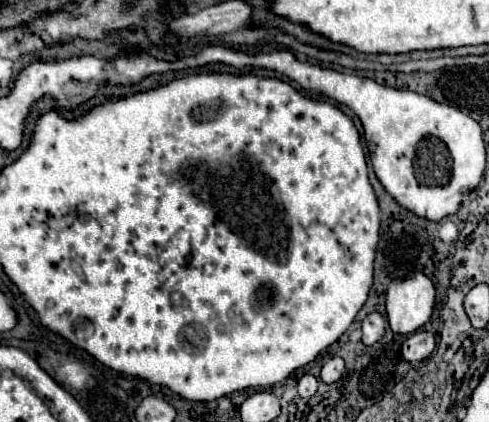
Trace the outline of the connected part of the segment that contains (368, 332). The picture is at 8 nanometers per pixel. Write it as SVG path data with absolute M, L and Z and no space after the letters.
M379 312L367 314L363 320L363 338L361 338L363 344L365 346L375 344L377 340L383 338L383 332L385 332L385 318Z

